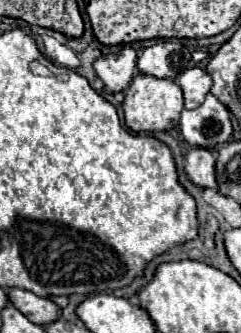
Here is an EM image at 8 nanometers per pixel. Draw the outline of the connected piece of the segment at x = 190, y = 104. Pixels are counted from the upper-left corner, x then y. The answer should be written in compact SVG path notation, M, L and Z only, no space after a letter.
M193 67L177 75L175 79L185 95L185 109L195 109L205 101L205 95L211 89L211 77L205 69Z

